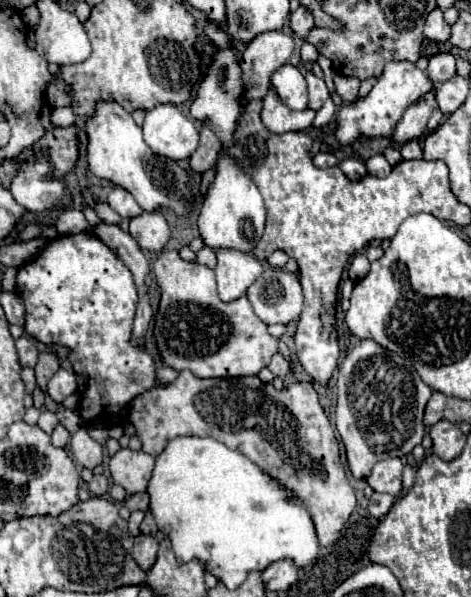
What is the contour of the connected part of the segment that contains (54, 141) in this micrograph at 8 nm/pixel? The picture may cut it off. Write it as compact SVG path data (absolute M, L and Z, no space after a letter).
M78 126L54 128L36 144L36 148L50 150L50 160L56 176L64 176L74 170L78 162Z

